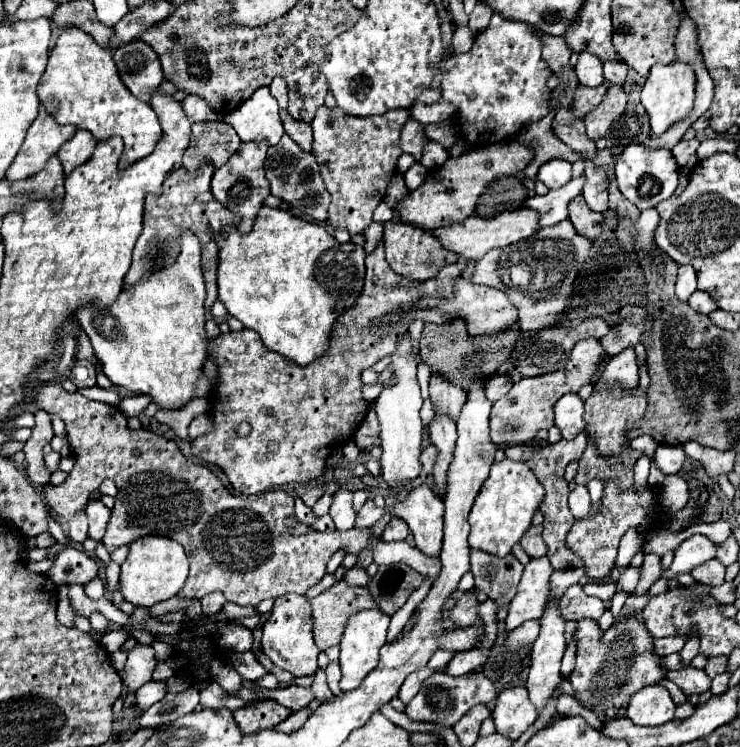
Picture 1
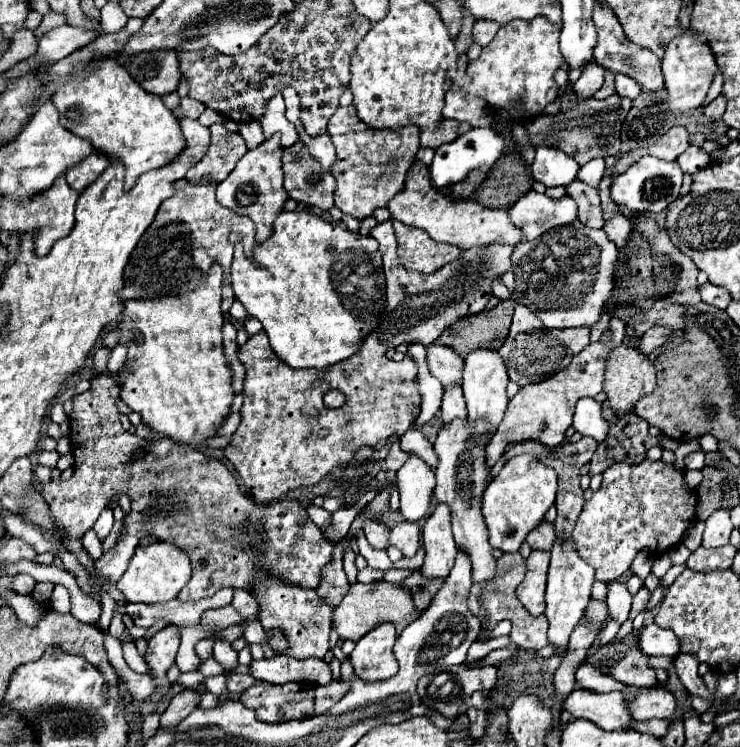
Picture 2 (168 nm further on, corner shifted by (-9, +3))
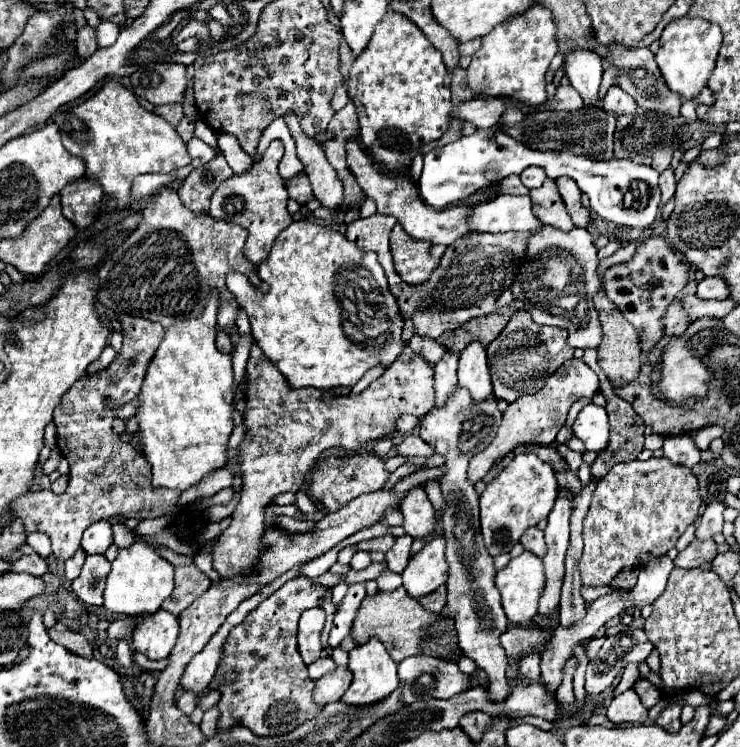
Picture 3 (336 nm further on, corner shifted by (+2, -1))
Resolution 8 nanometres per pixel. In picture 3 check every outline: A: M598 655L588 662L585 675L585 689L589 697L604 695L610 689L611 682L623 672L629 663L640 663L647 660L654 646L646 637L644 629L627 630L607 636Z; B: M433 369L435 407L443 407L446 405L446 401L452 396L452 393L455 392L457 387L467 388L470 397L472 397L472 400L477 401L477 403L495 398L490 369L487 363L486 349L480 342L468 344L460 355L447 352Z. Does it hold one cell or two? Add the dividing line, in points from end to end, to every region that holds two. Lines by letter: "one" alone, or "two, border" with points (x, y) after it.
A: one
B: two, border (459, 355), (456, 369), (457, 386)

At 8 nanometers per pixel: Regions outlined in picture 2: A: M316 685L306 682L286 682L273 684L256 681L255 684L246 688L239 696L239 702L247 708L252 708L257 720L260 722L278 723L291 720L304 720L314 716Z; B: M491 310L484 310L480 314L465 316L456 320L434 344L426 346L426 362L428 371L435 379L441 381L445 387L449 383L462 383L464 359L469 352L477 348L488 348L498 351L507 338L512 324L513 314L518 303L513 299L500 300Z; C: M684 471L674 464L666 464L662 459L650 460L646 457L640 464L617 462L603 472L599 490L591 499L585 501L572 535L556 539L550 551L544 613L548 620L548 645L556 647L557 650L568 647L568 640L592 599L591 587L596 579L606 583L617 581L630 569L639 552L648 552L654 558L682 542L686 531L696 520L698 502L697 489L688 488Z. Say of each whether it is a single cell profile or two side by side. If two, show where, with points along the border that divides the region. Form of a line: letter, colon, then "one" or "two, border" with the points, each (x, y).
A: one
B: two, border (434, 343), (452, 347), (463, 359)
C: two, border (571, 535), (578, 553), (593, 569), (595, 579)

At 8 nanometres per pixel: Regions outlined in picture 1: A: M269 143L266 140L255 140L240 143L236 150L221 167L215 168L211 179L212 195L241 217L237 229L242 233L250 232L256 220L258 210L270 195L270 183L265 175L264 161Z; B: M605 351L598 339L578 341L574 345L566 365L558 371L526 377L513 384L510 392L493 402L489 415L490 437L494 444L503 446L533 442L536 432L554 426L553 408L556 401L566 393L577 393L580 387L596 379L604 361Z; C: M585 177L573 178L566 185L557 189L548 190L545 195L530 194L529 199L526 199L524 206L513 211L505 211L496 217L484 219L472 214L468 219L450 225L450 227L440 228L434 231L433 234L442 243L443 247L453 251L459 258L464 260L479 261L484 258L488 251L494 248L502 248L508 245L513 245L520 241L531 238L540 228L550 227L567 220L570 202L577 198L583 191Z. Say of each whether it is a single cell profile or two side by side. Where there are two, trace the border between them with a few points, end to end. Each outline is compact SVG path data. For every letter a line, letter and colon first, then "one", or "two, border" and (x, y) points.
A: one
B: one
C: two, border (524, 206), (533, 208), (538, 213), (538, 224), (540, 227)

